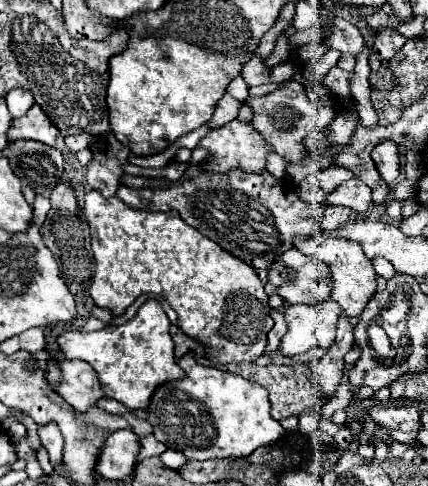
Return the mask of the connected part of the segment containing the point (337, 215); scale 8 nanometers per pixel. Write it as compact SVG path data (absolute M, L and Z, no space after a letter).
M328 206L328 208L324 208L324 214L320 216L320 228L324 228L324 230L340 228L350 218L350 212L352 210L342 208L342 206Z

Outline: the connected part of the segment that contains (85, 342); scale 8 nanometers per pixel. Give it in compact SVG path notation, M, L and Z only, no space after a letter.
M150 298L126 324L104 326L98 332L64 332L58 336L58 346L66 356L88 362L98 372L102 392L134 412L148 408L150 396L158 386L184 378L182 368L174 360L174 342L168 330L170 320L162 310L162 304L156 298Z

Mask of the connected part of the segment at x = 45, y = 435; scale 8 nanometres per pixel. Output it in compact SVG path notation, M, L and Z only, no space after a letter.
M56 424L42 426L38 434L40 434L40 440L42 440L44 448L46 448L48 454L50 454L52 466L58 466L58 464L62 462L62 450L64 450L64 438L62 438L58 426L56 426Z

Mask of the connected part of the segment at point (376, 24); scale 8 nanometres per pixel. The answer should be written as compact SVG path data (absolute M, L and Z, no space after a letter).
M376 10L376 12L372 12L372 14L366 18L366 22L368 22L368 26L372 26L374 30L378 30L378 28L388 26L388 16L384 14L384 10Z

